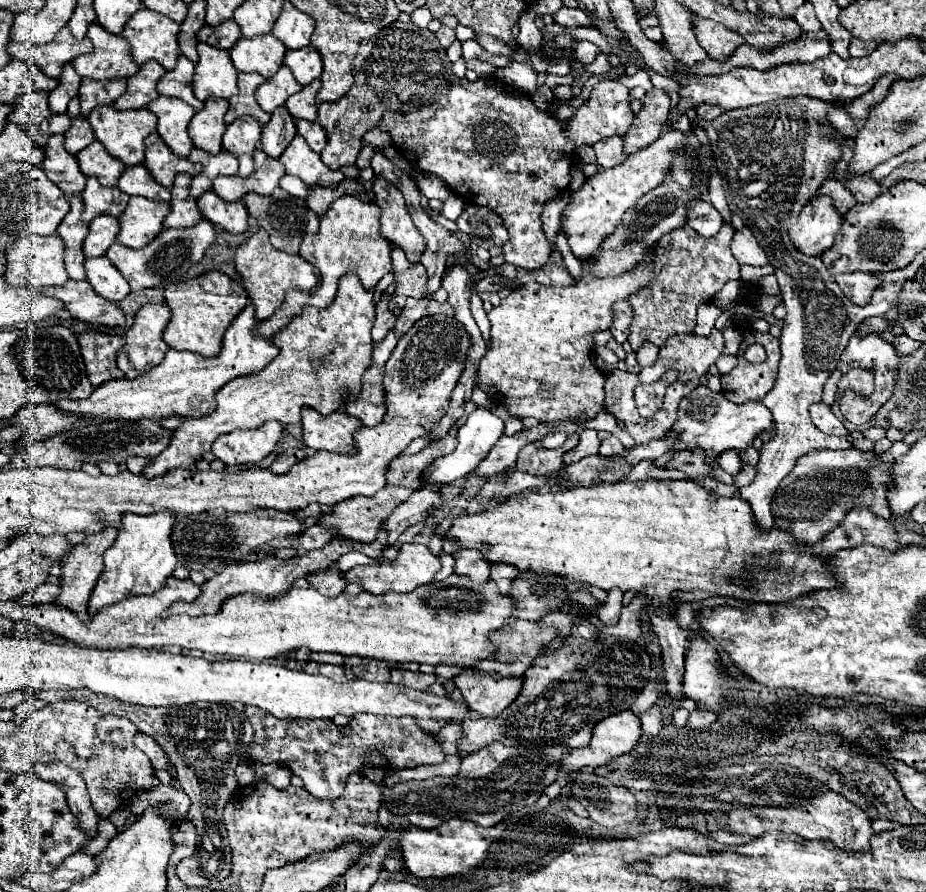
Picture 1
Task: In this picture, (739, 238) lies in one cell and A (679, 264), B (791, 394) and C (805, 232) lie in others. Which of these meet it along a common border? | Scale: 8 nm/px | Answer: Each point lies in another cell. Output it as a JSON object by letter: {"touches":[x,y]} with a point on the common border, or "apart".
{"A":{"touches":[731,250]},"B":{"touches":[758,242]},"C":"apart"}

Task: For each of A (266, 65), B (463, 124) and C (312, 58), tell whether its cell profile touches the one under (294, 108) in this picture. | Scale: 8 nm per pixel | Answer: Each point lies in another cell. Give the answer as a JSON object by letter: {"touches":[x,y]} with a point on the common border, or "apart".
{"A":"apart","B":{"touches":[316,111]},"C":{"touches":[311,82]}}

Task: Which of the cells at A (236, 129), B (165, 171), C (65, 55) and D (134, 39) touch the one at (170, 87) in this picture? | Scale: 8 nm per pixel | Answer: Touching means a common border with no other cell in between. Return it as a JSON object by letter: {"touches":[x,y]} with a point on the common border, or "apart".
{"A":"apart","B":"apart","C":"apart","D":{"touches":[175,63]}}

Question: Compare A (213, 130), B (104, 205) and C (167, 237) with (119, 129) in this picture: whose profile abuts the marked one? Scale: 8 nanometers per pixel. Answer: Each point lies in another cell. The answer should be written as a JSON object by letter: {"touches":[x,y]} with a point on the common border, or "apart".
{"A":"apart","B":"apart","C":"apart"}

